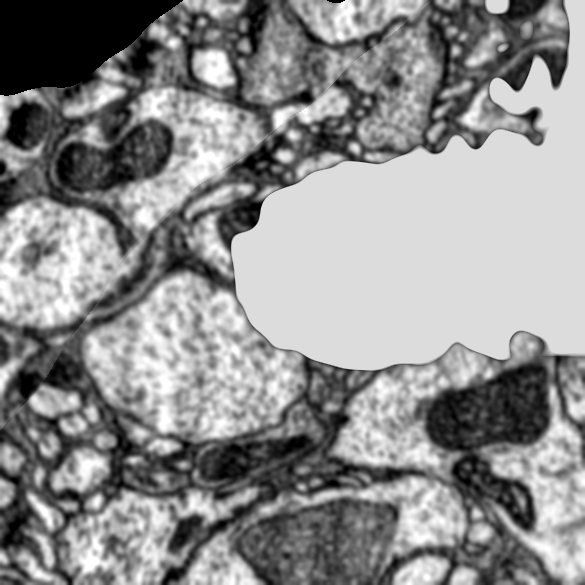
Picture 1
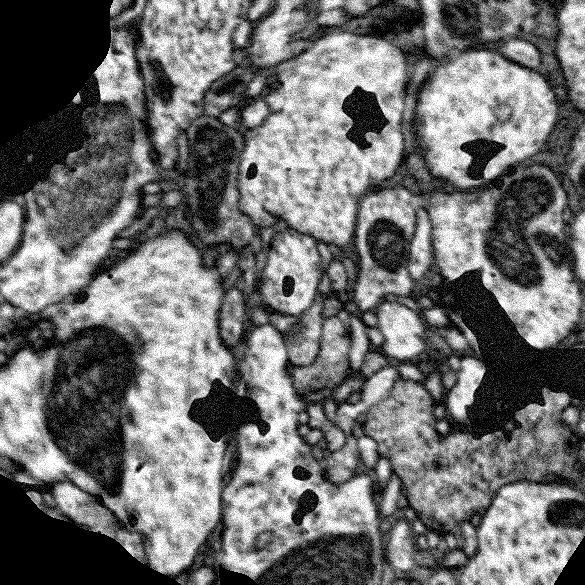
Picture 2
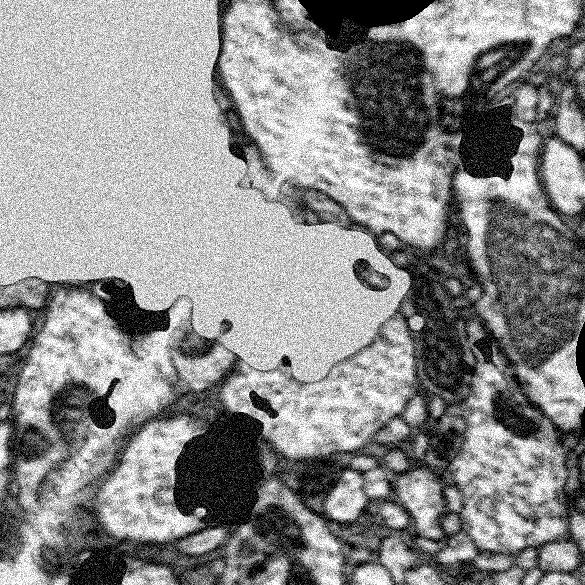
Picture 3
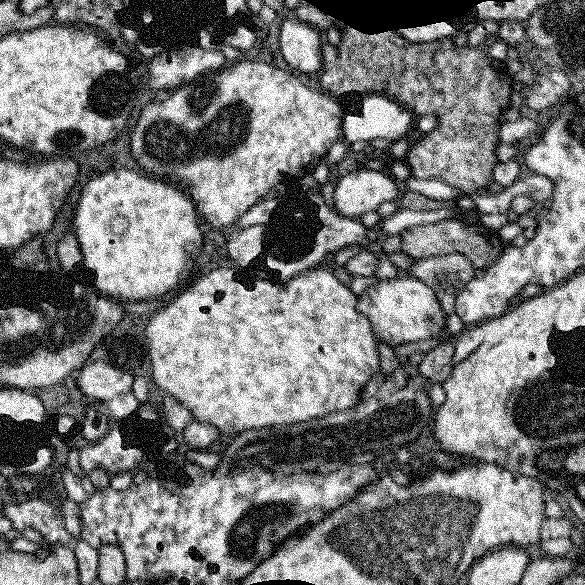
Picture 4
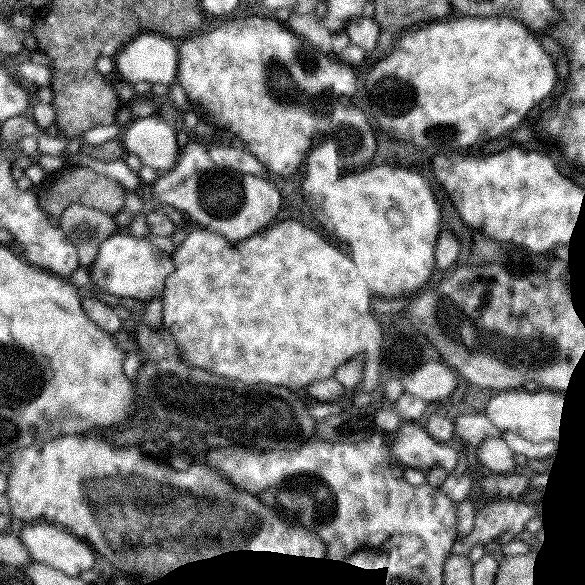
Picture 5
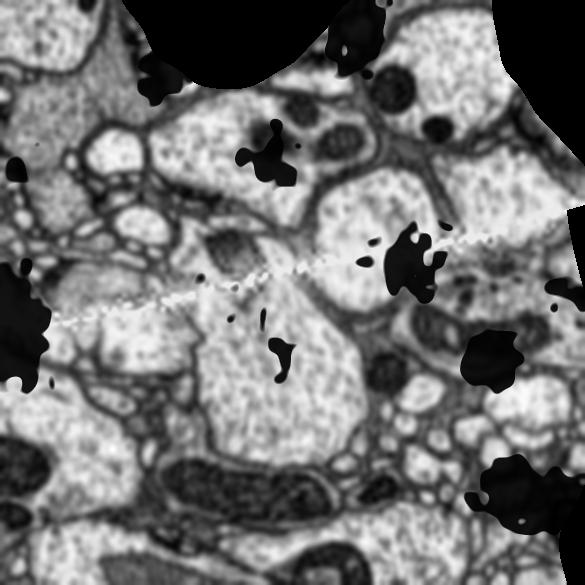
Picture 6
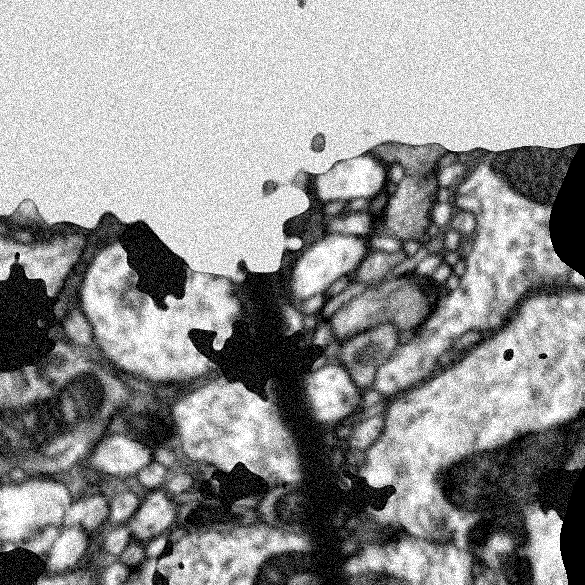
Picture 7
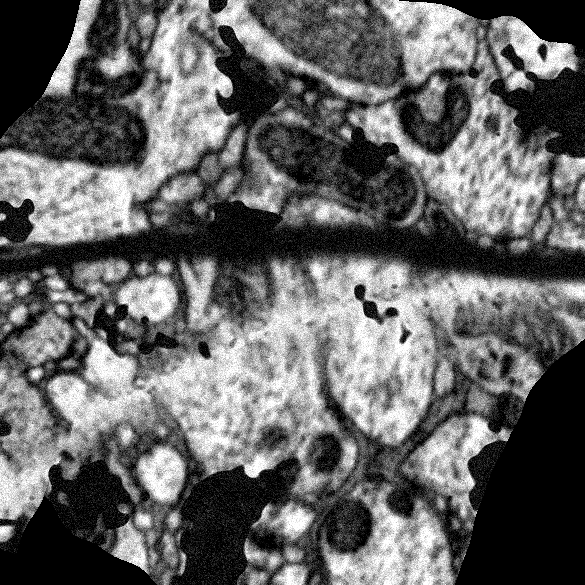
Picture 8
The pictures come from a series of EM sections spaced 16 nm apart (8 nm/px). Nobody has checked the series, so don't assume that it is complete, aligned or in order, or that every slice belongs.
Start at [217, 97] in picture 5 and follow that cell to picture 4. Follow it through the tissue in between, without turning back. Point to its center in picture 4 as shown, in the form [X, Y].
[238, 137]

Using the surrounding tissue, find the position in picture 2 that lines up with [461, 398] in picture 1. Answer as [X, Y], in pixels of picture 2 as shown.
[117, 383]

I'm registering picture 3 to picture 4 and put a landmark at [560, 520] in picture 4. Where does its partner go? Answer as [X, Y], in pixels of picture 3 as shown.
[518, 96]

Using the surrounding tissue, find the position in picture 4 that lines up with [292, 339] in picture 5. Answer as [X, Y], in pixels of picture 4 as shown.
[233, 379]

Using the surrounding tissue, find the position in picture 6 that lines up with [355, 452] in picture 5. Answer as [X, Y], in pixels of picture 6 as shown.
[382, 519]

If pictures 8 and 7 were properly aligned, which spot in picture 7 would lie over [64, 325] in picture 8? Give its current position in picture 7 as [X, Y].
[402, 234]

